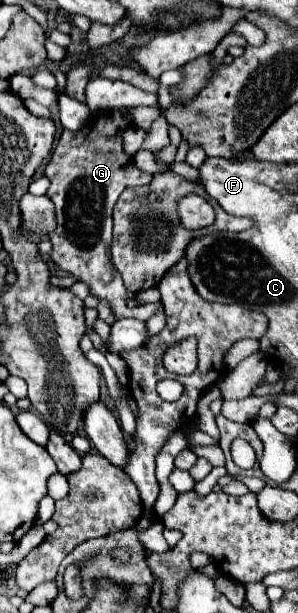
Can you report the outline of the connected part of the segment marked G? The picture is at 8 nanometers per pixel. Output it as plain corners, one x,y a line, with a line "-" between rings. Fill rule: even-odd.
122,108
110,110
92,124
78,132
64,130
58,146
54,148
50,162
44,168
44,176
50,180
46,196
56,206
58,228
50,234
52,262
88,284
90,294
110,304
114,318
126,318
126,302
134,298
124,288
124,282
110,262
110,218
112,208
120,192
128,186
140,186
150,182
150,174
140,172
132,160
122,152
122,134
132,126
132,120

